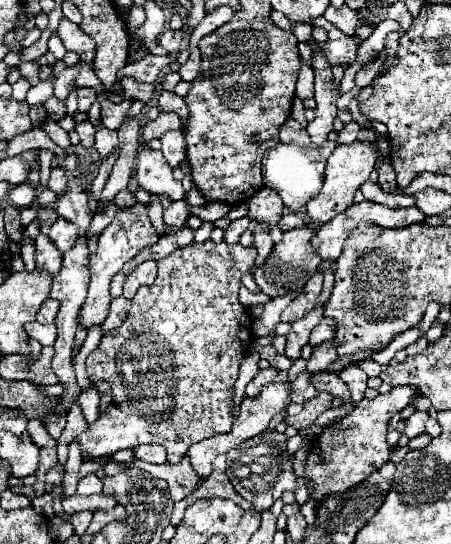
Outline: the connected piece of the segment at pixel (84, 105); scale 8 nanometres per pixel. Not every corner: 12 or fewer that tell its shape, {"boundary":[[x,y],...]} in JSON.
{"boundary":[[78,88],[78,110],[88,112],[96,102],[94,88]]}

